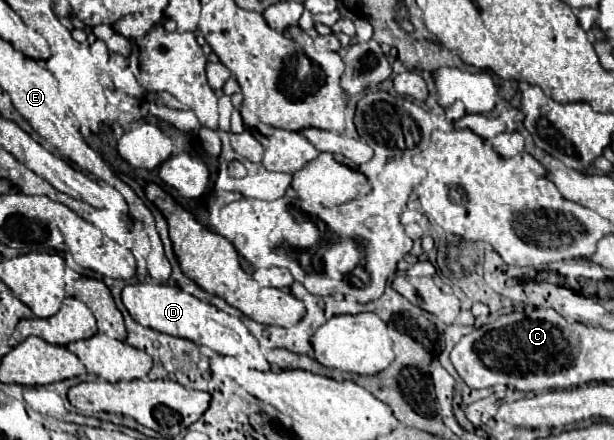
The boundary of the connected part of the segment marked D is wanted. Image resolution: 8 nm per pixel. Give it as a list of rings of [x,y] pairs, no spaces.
[[[156,282],[126,286],[122,290],[122,302],[124,302],[126,310],[130,312],[130,316],[144,328],[152,328],[152,330],[158,330],[168,336],[192,340],[196,344],[212,348],[218,354],[236,356],[250,368],[270,370],[266,356],[262,354],[256,338],[252,336],[252,332],[246,328],[246,324],[240,318],[230,316],[204,300],[198,300],[196,296],[184,292],[178,286],[156,284]]]

